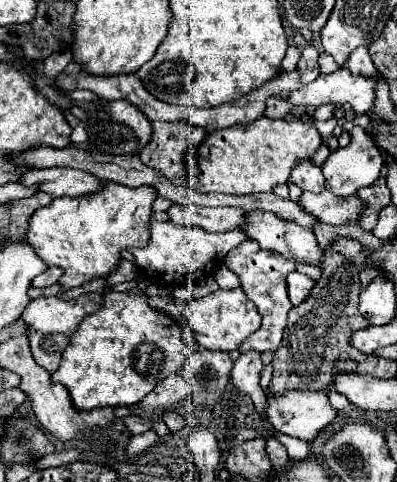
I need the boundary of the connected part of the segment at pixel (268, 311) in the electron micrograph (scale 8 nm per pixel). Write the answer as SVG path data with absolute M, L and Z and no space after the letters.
M247 239L243 245L239 245L237 249L227 253L225 265L233 273L239 275L245 295L255 303L255 307L259 309L259 313L263 317L261 327L249 339L243 341L239 351L243 351L243 353L249 351L249 349L255 349L259 353L269 351L269 349L275 351L279 347L279 343L281 343L283 329L287 325L287 313L293 307L289 297L287 297L287 293L285 293L285 277L287 277L287 273L295 271L295 263L291 259L287 259L287 257L281 257L275 251L263 251L255 241Z

